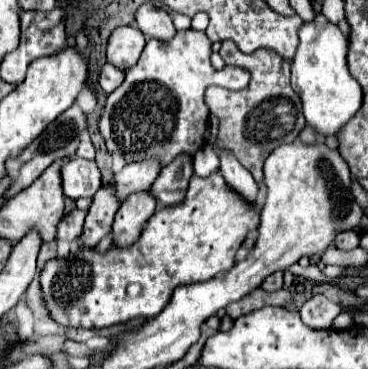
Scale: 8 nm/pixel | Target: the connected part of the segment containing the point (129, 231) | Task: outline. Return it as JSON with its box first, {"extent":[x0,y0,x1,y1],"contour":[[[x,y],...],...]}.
{"extent":[113,192,157,246],"contour":[[[135,192],[123,200],[113,222],[113,244],[129,246],[139,238],[145,222],[155,214],[157,200],[151,192]]]}

